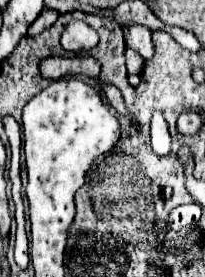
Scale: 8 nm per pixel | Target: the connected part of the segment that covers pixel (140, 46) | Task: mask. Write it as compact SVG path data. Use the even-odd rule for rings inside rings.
M132 24L132 26L124 26L124 38L126 44L130 48L134 48L136 52L140 52L140 56L144 60L150 60L154 56L154 44L152 44L152 32L146 26L140 24Z

